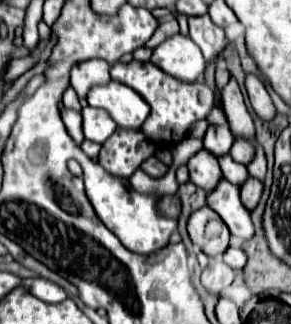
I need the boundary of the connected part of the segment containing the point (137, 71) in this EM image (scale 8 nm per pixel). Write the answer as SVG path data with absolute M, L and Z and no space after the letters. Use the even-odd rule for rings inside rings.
M132 60L128 64L118 62L110 68L110 76L112 76L112 80L124 82L126 86L134 88L150 104L152 112L146 118L146 122L142 124L142 130L144 130L146 138L150 138L152 142L156 142L156 144L160 144L168 150L178 140L182 140L186 136L192 122L206 118L214 108L214 96L212 96L212 90L206 84L202 84L202 82L194 82L194 84L180 82L180 80L168 76L166 72L162 72L152 62L138 62L138 60ZM164 128L166 130L170 128L170 134L166 134ZM160 132L164 132L164 134L160 134Z

